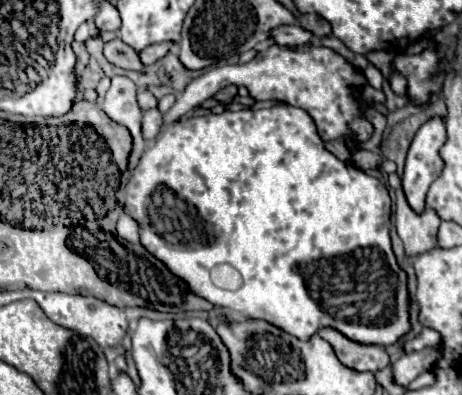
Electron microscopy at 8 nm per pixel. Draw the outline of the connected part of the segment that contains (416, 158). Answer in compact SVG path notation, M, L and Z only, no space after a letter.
M434 116L418 128L410 144L404 174L402 174L402 186L408 198L408 204L414 208L414 212L424 210L426 192L444 166L438 154L444 140L446 140L444 122L442 118Z

